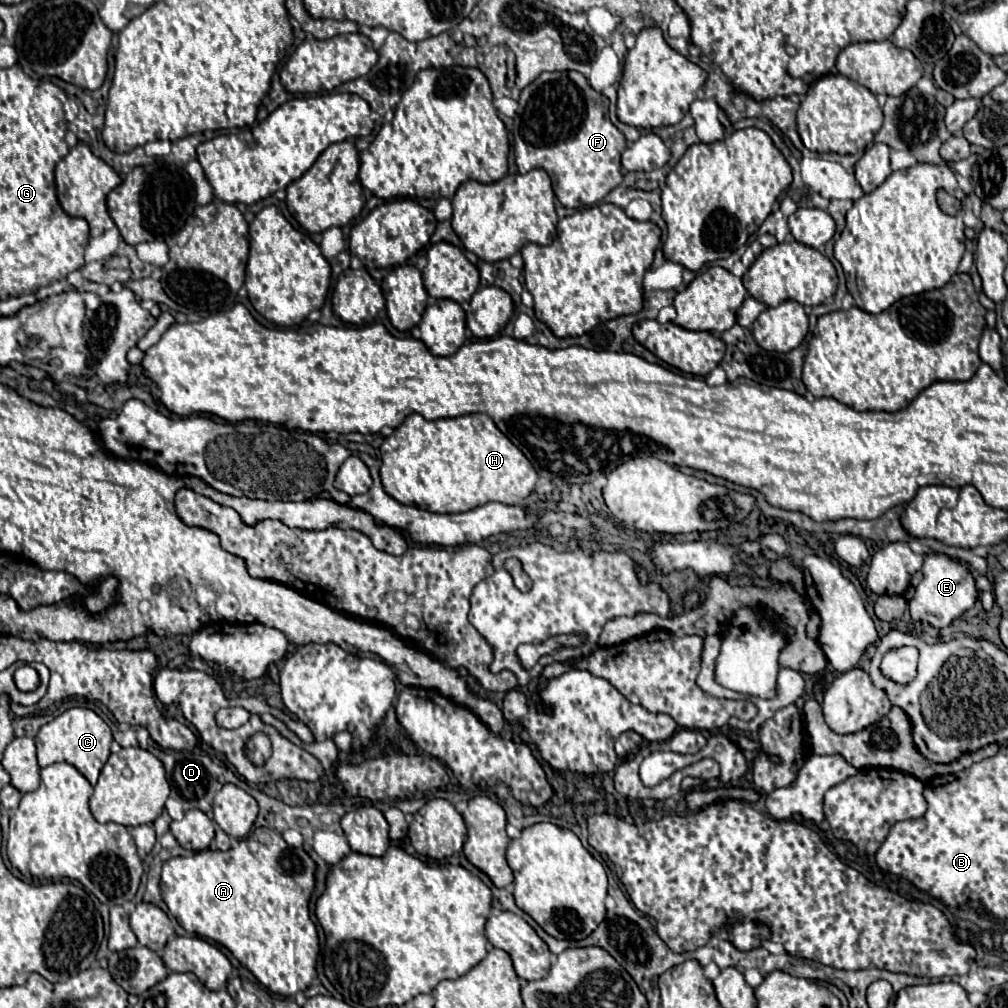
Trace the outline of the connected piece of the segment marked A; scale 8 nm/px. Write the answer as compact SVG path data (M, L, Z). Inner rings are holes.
M265 827L256 828L256 840L252 836L244 838L244 840L238 840L236 844L238 846L232 846L230 850L222 852L222 850L202 850L202 852L196 852L192 856L176 856L176 858L170 858L168 862L162 864L162 898L164 902L168 904L168 910L176 916L176 920L180 922L180 926L192 934L198 934L198 936L206 936L206 938L212 938L216 940L218 944L226 946L234 956L236 960L246 966L268 990L276 992L276 994L282 994L282 996L294 996L296 992L292 992L292 986L298 986L298 992L300 990L306 990L312 980L316 978L316 962L318 962L318 954L320 954L320 940L318 940L318 930L316 930L316 924L312 922L310 918L310 910L308 910L308 904L310 904L310 896L314 892L314 876L316 876L316 862L308 856L306 850L302 848L290 848L284 838L280 836L280 832L276 830L270 830Z

